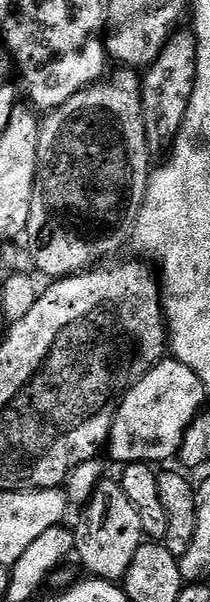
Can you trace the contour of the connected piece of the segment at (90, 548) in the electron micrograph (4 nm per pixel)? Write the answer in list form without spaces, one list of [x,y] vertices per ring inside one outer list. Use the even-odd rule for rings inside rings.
[[[105,478],[103,483],[94,489],[88,503],[83,504],[84,516],[80,519],[80,524],[74,527],[75,532],[75,554],[80,555],[80,563],[88,570],[89,576],[109,581],[123,580],[124,575],[130,569],[130,561],[134,561],[134,553],[138,553],[140,544],[145,542],[142,521],[138,521],[138,509],[130,505],[126,493],[122,493],[119,482],[115,478]]]

